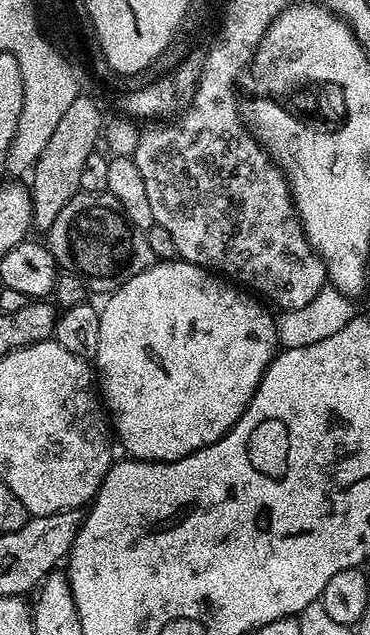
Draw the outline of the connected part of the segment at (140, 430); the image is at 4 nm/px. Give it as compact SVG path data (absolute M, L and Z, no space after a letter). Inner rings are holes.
M184 261L154 262L152 267L131 277L131 281L118 287L106 299L109 300L106 301L105 307L100 308L99 349L95 360L95 371L99 376L99 391L103 396L104 406L111 416L112 430L115 432L116 438L118 435L122 445L129 450L126 452L135 459L170 463L222 439L247 409L251 397L257 392L257 386L263 373L268 369L269 362L273 360L273 356L278 350L277 324L274 316L272 314L269 316L270 308L264 302L254 298L252 294L246 293L240 286L226 281L220 274Z

